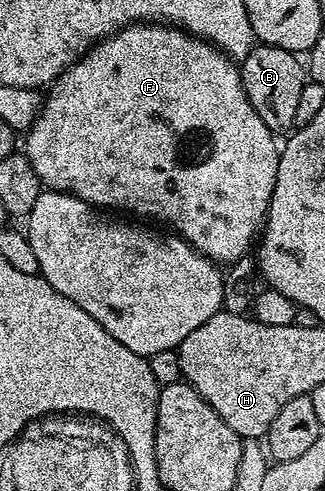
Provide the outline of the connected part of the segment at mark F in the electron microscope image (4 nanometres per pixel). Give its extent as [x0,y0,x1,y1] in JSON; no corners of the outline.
[25,22,280,266]

